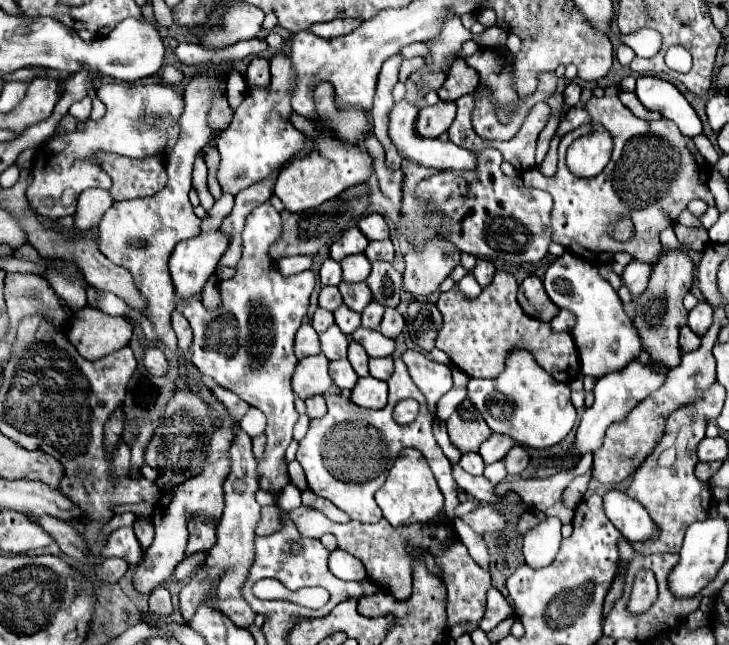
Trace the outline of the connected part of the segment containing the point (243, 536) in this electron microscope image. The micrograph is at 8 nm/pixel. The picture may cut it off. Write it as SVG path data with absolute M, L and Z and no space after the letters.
M229 419L229 427L235 431L235 443L231 447L231 475L225 481L225 509L217 525L217 543L211 549L209 559L205 565L191 577L191 581L181 589L179 593L179 613L189 623L191 615L195 615L199 603L205 603L205 595L209 591L209 581L219 575L217 599L211 603L211 607L219 607L223 615L227 615L233 623L247 629L253 625L255 611L247 607L247 601L241 595L243 579L247 579L247 571L251 569L251 563L255 559L255 527L259 523L259 503L255 501L255 493L259 491L259 473L257 473L257 459L253 457L252 441L241 431L237 421Z

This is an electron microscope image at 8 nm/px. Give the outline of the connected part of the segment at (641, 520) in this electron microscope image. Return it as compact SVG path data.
M607 491L603 495L603 509L607 519L623 533L627 541L647 541L657 535L657 527L645 507L623 491Z

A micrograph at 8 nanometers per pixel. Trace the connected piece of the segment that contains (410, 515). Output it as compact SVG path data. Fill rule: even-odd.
M417 449L401 451L393 469L389 471L385 485L375 493L375 501L381 507L383 517L393 527L411 525L411 523L429 523L443 509L443 495L435 483L435 477L431 475L429 463L423 459L423 455Z

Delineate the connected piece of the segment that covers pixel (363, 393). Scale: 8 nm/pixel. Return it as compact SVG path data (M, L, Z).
M369 377L357 381L351 391L351 401L365 409L383 409L387 405L387 383Z

